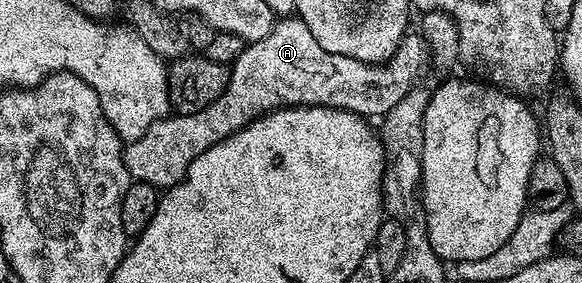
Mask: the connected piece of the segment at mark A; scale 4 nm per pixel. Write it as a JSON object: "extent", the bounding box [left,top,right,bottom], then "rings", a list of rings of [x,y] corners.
{"extent":[124,16,426,188],"rings":[[[298,16],[292,18],[281,17],[270,32],[270,36],[262,36],[262,40],[250,42],[245,45],[242,56],[232,63],[228,75],[228,83],[222,96],[202,112],[193,114],[173,113],[166,118],[160,118],[138,140],[127,143],[124,148],[124,163],[128,169],[129,179],[145,182],[157,188],[176,186],[188,174],[190,164],[206,148],[214,148],[222,140],[234,136],[238,131],[251,124],[263,114],[272,110],[283,110],[297,106],[325,106],[349,110],[369,120],[383,119],[385,114],[413,89],[416,77],[424,70],[424,54],[426,58],[426,43],[423,37],[408,36],[403,39],[402,45],[394,52],[389,62],[377,64],[354,60],[350,56],[338,56],[334,52],[326,52],[318,40],[310,33],[310,28]]]}

